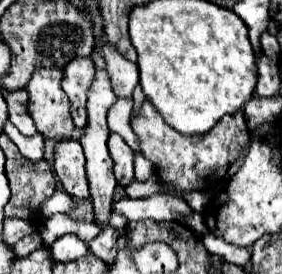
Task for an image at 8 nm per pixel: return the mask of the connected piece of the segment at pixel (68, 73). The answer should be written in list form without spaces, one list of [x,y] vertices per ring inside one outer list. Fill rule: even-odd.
[[[73,58],[63,68],[63,82],[61,88],[71,100],[71,114],[75,126],[85,126],[87,122],[87,88],[91,86],[91,80],[95,76],[95,66],[91,58]]]

